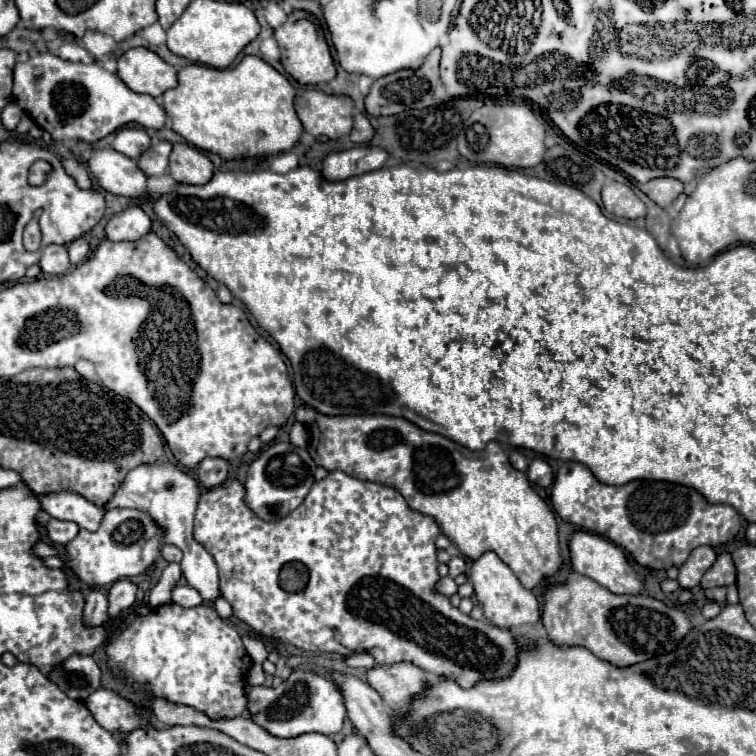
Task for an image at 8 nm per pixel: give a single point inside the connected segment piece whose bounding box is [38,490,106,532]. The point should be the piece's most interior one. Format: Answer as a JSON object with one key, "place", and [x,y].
{"place":[63,505]}

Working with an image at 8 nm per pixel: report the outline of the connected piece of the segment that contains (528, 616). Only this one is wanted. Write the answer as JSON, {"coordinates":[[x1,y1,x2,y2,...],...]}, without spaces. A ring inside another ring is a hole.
{"coordinates":[[484,552,480,558,472,560,470,564,470,582,476,590,476,600,484,608,484,616,500,626,522,626,522,624,536,624,540,618,540,606,532,590,524,588,520,580,514,576,508,564,504,564,494,552]]}

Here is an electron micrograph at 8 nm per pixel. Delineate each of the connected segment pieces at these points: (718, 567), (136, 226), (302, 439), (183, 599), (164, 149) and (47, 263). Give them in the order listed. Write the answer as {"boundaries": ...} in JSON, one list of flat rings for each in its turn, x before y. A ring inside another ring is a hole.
{"boundaries":[[[724,552,718,556,714,566,702,576,700,586,706,590,706,588,714,588,714,586,730,586,734,582,736,582,736,568,734,568,730,554]],[[130,206,108,220,104,234,112,242,136,240,148,234,150,226,152,226,152,220,146,216,146,212,140,206]],[[294,422,292,430,290,430,290,442,294,446,300,446,300,448,306,448,308,446,308,430,306,430,304,424]],[[174,586,174,590,172,590,172,602,180,604,180,606,198,606,198,604,202,604,202,598,190,586]],[[160,140,158,144,150,146,138,160,136,164,146,176,162,176,168,168,168,156,170,156,172,144,166,140]],[[52,244,52,246,46,246,42,250,42,258,40,258,40,266,42,266,42,272,44,274,52,274,52,276,58,276,58,274,64,274,70,270,70,258,68,258,68,248,66,246,58,246,58,244]]]}

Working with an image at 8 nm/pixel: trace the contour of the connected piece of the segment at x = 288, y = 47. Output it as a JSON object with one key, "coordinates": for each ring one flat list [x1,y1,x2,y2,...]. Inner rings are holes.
{"coordinates":[[300,18,296,22,288,20,274,30,274,38,282,50,282,66,296,82,316,86,320,82,330,82,336,76,336,66,334,66,330,48,326,42,320,42,318,30,310,20,306,18]]}

